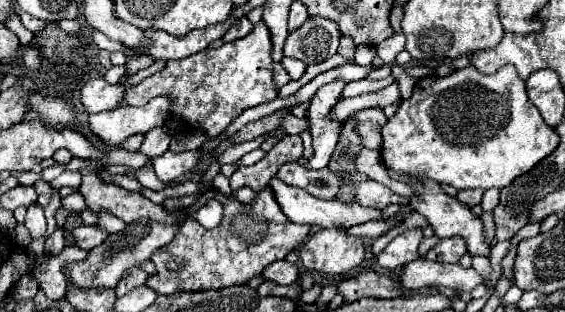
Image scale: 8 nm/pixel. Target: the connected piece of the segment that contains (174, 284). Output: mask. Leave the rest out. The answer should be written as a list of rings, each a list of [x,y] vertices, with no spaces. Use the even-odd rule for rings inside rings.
[[[206,191],[202,199],[192,207],[192,211],[206,205],[206,201],[216,199],[224,205],[224,217],[216,229],[204,229],[194,217],[188,217],[176,239],[172,239],[170,245],[164,249],[158,249],[152,255],[152,263],[156,265],[156,273],[148,277],[148,287],[152,287],[158,295],[172,295],[178,291],[206,291],[206,289],[222,289],[230,285],[244,285],[254,275],[260,275],[266,265],[284,259],[290,251],[298,249],[308,233],[310,227],[300,227],[292,223],[282,211],[276,199],[272,199],[272,191],[266,191],[266,209],[256,207],[258,197],[252,203],[240,203],[236,199],[234,207],[234,195],[222,195],[218,191]],[[178,255],[186,261],[184,269],[180,271],[168,271],[166,261]]]

